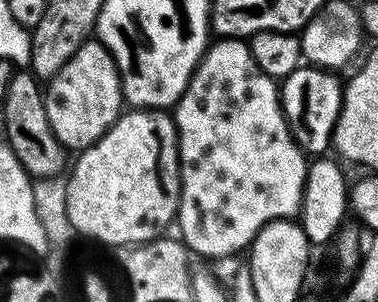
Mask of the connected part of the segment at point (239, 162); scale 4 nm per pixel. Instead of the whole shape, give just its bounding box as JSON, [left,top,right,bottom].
[172,39,308,259]

